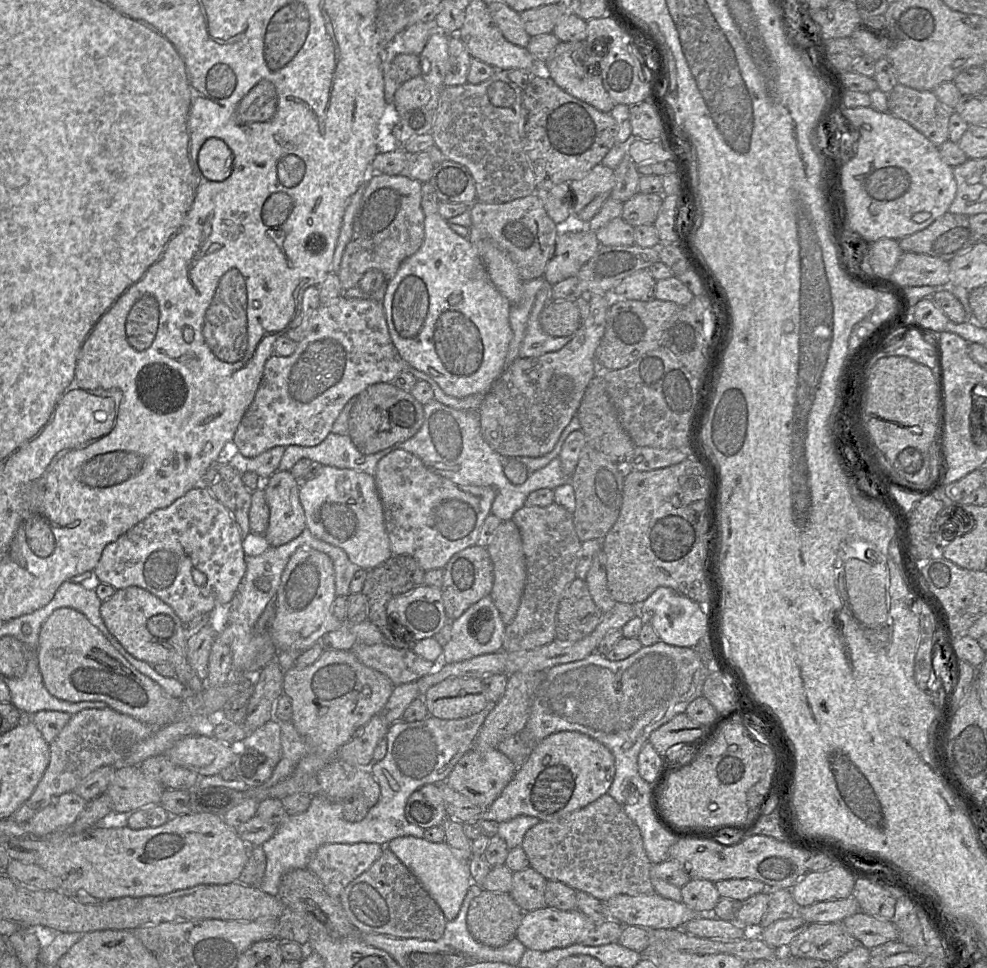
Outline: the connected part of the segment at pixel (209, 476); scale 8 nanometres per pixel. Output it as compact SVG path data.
M216 461L203 475L202 486L230 511L244 538L251 532L249 510L252 492L243 484L241 474L230 464Z

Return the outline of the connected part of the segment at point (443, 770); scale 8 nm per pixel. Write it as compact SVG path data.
M488 709L467 718L445 720L428 716L415 722L397 721L389 726L386 740L387 753L379 762L373 762L369 770L381 789L378 803L369 809L366 817L360 822L348 822L343 818L343 802L329 801L323 796L314 796L309 808L300 814L292 815L279 824L273 837L261 847L266 854L266 871L259 888L272 896L277 896L281 878L288 871L308 866L313 853L322 845L341 843L377 843L386 846L397 837L413 836L424 838L425 830L410 824L405 817L405 807L410 795L427 784L445 783L449 774L465 753L474 746L475 739L488 715Z

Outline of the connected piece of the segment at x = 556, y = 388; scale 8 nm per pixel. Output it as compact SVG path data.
M605 294L588 295L589 312L579 329L560 350L539 357L516 358L486 393L478 409L481 434L490 447L504 458L541 457L555 447L563 430L577 415L585 391L596 375L596 350L606 327L609 302Z

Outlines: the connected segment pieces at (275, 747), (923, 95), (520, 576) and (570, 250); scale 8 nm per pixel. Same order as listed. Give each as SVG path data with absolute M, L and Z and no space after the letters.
M269 720L255 731L249 732L240 746L258 751L275 767L282 758L280 723L282 722L278 720Z
M898 83L888 96L888 112L908 122L913 128L939 147L949 140L951 110L945 107L933 91L918 91Z
M511 519L501 521L486 548L493 564L493 586L490 597L500 613L502 621L508 625L517 613L526 582L522 539L516 524Z
M590 229L560 232L554 253L546 265L544 280L551 285L577 276L581 267L600 247L596 233Z

